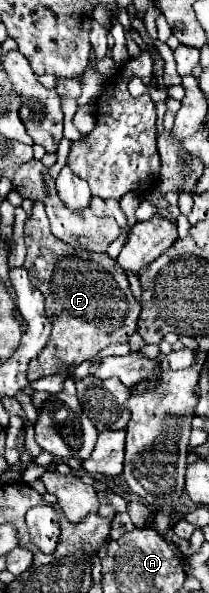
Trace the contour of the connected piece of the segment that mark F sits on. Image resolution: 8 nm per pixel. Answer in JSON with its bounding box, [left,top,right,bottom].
[25,202,141,382]

